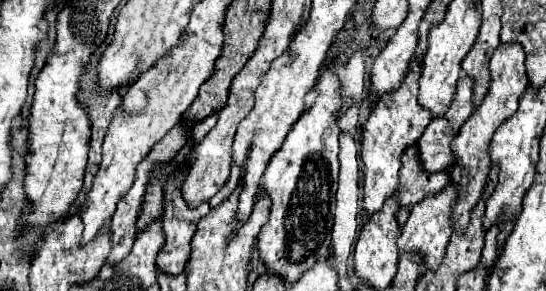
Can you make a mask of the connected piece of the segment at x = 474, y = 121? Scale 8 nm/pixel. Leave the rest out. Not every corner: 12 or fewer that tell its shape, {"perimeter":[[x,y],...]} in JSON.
{"perimeter":[[500,44],[490,90],[454,138],[462,232],[490,174],[490,140],[526,90],[522,44]]}

